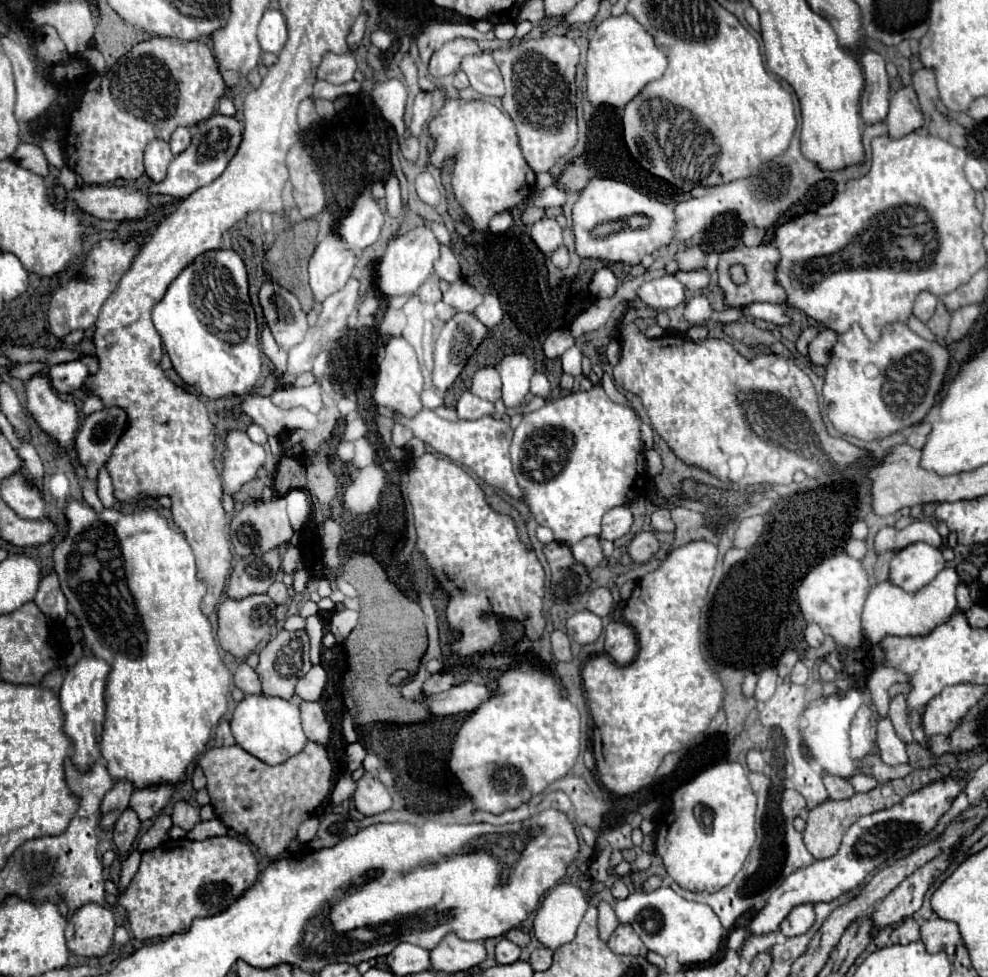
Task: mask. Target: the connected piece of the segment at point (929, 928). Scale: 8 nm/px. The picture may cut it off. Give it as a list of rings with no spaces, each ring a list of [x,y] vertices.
[[[930,917],[922,921],[920,935],[928,953],[944,951],[950,959],[954,957],[954,949],[960,943],[960,931],[956,929],[956,923],[940,917]]]

